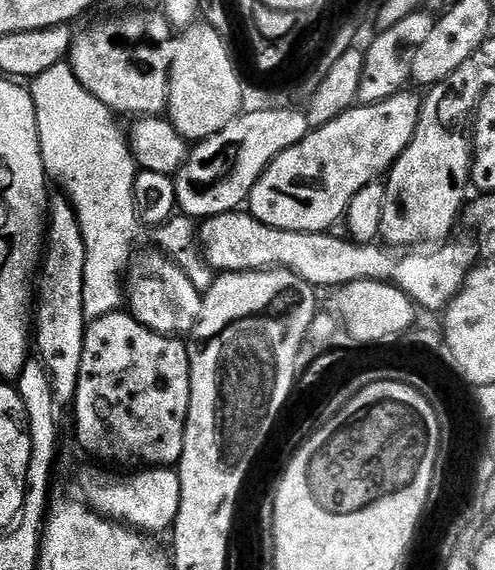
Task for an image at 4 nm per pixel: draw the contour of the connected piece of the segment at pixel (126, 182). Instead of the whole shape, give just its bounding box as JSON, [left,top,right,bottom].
[28,68,140,316]

